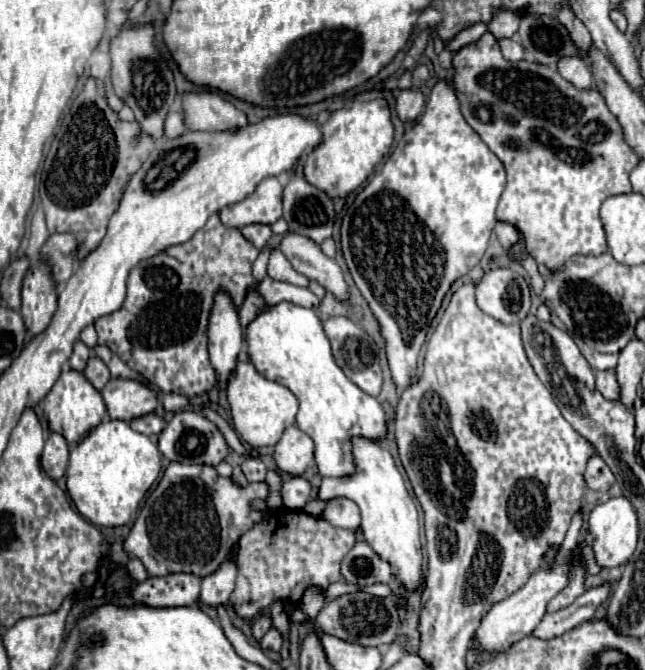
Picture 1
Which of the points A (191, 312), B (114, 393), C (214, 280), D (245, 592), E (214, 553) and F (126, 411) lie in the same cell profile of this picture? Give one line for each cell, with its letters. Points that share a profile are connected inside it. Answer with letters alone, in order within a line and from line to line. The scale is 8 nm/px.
A C
B F
D
E

